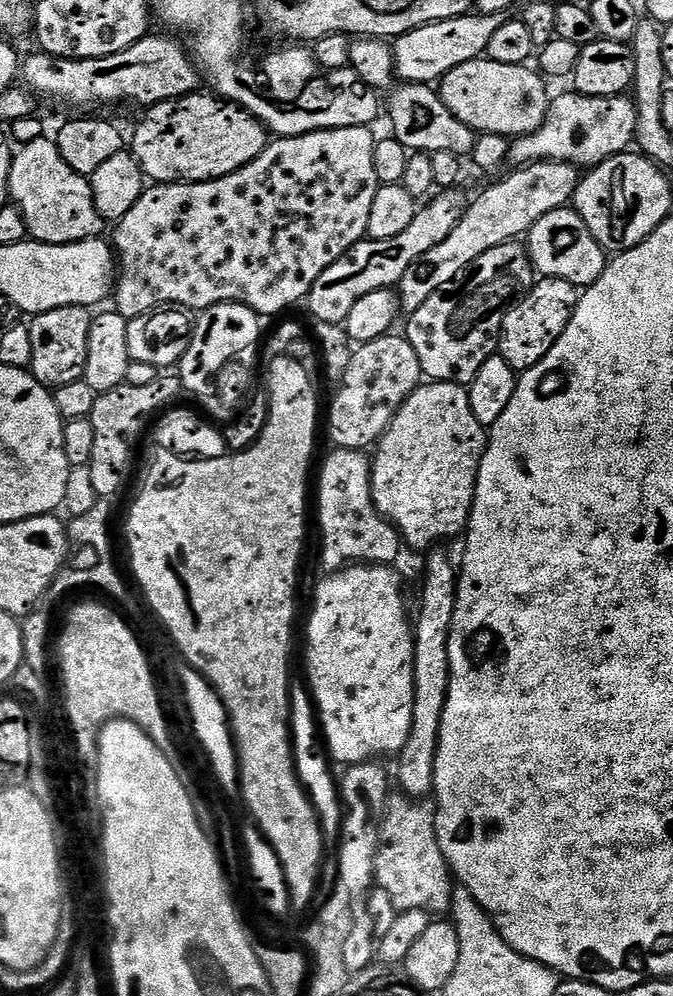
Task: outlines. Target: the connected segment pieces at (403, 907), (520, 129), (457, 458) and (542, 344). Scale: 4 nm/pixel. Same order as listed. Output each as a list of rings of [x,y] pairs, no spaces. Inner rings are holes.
[[[403,794],[389,795],[388,809],[384,811],[384,827],[380,829],[380,839],[382,843],[376,859],[376,887],[390,894],[390,902],[394,902],[397,912],[426,910],[433,914],[447,913],[452,907],[454,877],[438,846],[436,813],[433,805],[428,802],[417,802],[413,797]]]
[[[481,58],[454,66],[454,70],[439,80],[438,91],[442,102],[446,102],[446,110],[470,126],[473,132],[519,138],[529,136],[542,126],[550,103],[547,86],[545,77],[528,64],[507,64]]]
[[[439,382],[421,383],[420,387],[414,390],[414,394],[410,394],[408,401],[400,407],[394,422],[390,422],[390,426],[384,431],[384,436],[375,445],[374,453],[376,452],[376,457],[373,455],[370,463],[372,466],[372,500],[376,503],[376,510],[400,533],[401,541],[407,547],[409,544],[414,551],[424,554],[437,546],[443,545],[443,540],[452,540],[456,535],[459,537],[467,529],[470,510],[474,502],[478,470],[484,457],[484,449],[488,447],[488,438],[489,433],[486,431],[485,425],[480,424],[478,418],[474,418],[474,410],[470,410],[470,398],[465,385],[441,384]]]
[[[537,279],[527,296],[511,308],[502,322],[500,346],[498,354],[516,373],[522,373],[538,366],[546,354],[550,354],[550,346],[562,338],[566,326],[576,309],[578,289],[565,280]]]

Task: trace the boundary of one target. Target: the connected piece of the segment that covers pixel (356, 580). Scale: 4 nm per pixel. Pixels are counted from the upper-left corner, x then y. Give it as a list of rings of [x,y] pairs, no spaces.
[[[358,564],[355,566],[349,566],[339,572],[333,572],[331,574],[325,575],[324,581],[316,588],[316,597],[312,600],[312,613],[308,616],[308,632],[306,632],[306,639],[311,643],[311,666],[312,666],[312,678],[315,680],[316,693],[320,698],[321,709],[324,711],[325,723],[328,724],[329,736],[332,738],[332,745],[336,751],[336,761],[337,765],[351,766],[354,764],[367,764],[369,762],[375,761],[377,758],[384,758],[380,756],[392,756],[395,757],[397,754],[403,752],[404,747],[406,747],[408,739],[412,734],[412,723],[414,722],[414,642],[412,637],[414,635],[413,625],[410,623],[410,608],[404,605],[404,592],[400,589],[400,580],[398,577],[392,573],[393,569],[388,566],[377,566],[374,564]]]

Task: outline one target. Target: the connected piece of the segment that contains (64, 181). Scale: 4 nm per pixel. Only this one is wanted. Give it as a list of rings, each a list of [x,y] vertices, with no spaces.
[[[41,138],[23,145],[12,157],[10,186],[11,203],[22,210],[28,235],[43,244],[73,244],[94,240],[106,228],[94,206],[94,194],[87,176],[80,176],[62,158],[55,139]]]

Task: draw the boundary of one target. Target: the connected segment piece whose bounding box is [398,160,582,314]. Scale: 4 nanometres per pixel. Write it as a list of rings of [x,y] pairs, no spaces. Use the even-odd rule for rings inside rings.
[[[541,160],[539,164],[525,164],[512,170],[505,180],[492,184],[480,197],[473,199],[468,205],[466,214],[450,230],[450,238],[446,242],[438,242],[434,250],[422,254],[406,274],[402,274],[398,285],[401,309],[410,314],[434,294],[434,290],[442,290],[446,282],[458,278],[474,258],[482,258],[486,250],[494,250],[494,246],[502,246],[521,239],[538,218],[550,214],[554,210],[565,207],[575,197],[576,187],[582,179],[577,165],[561,164],[558,160]]]

